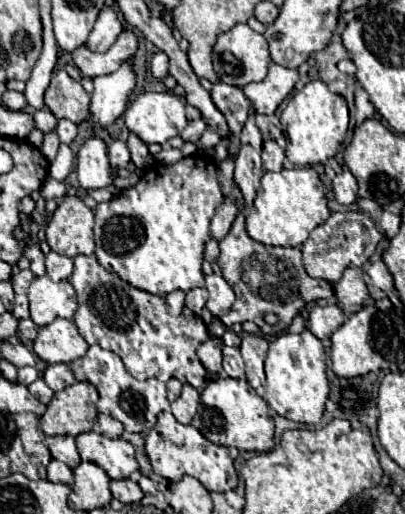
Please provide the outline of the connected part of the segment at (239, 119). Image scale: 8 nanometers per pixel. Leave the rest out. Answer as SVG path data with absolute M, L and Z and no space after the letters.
M225 82L213 84L211 98L213 98L215 106L223 112L223 116L227 120L227 126L229 126L229 132L233 136L239 136L245 122L249 120L249 116L253 112L249 98L243 94L241 88L229 86Z

